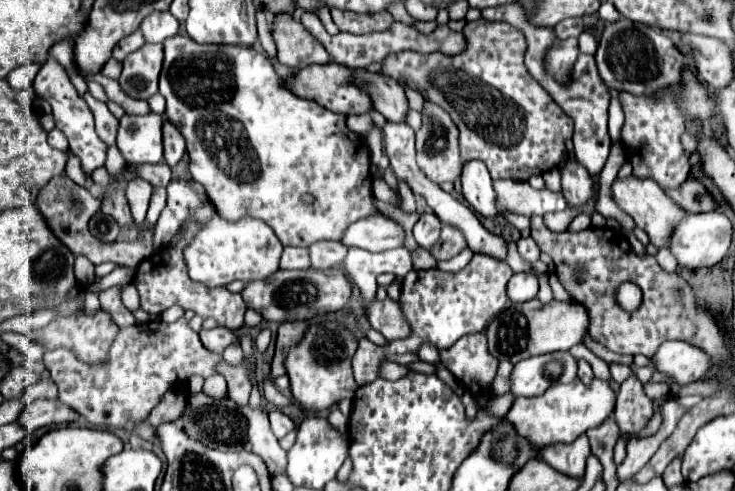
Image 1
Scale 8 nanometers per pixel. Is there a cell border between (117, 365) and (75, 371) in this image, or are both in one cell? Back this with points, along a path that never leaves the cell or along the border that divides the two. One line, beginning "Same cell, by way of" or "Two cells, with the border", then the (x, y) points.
Same cell, by way of (95, 371)

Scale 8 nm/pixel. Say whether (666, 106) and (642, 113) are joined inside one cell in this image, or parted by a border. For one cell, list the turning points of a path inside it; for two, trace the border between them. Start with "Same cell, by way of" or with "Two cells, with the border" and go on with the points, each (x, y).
Same cell, by way of (650, 118)

